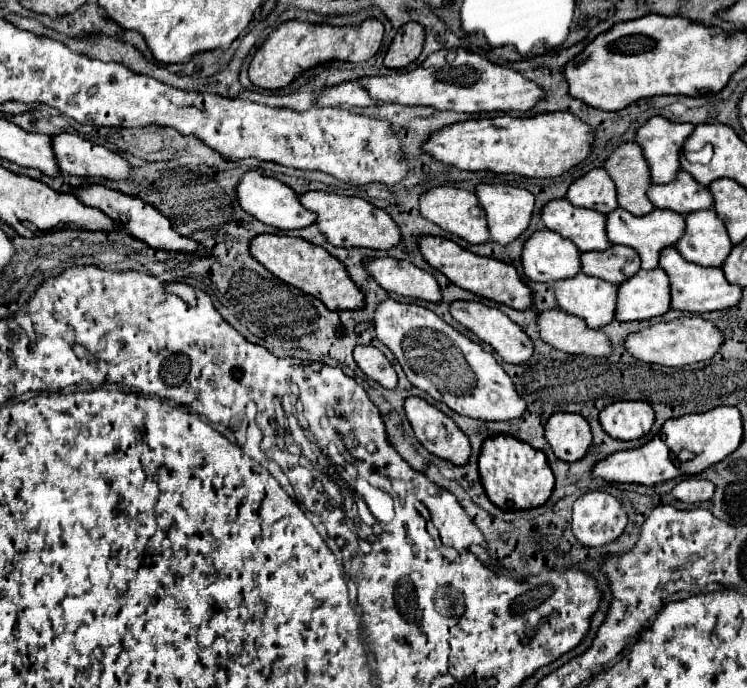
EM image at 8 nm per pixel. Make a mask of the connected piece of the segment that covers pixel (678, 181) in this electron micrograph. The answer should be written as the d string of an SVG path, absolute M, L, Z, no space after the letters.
M678 171L676 179L666 185L652 185L646 195L654 207L670 209L680 215L712 209L714 203L708 187L698 185L686 171Z

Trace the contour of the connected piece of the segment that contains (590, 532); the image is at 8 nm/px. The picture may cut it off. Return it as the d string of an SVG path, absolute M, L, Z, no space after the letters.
M590 491L576 499L572 527L582 545L606 545L624 531L626 513L610 493Z

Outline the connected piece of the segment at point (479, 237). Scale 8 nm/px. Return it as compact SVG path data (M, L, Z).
M440 185L440 187L434 187L430 191L426 191L422 197L420 197L420 215L436 225L440 225L444 231L468 241L468 243L486 243L490 241L490 235L488 235L488 229L486 229L486 217L484 217L484 209L478 205L476 201L476 195L468 193L468 191L462 191L462 189L454 189L454 187L448 187L448 185Z

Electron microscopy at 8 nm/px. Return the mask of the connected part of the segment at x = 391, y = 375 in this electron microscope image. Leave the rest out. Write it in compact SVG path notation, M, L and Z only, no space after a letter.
M366 345L354 347L354 361L358 363L358 367L362 369L362 373L366 377L374 379L382 387L386 387L386 389L396 387L396 383L398 383L396 371L390 365L390 361L376 347L366 347Z

